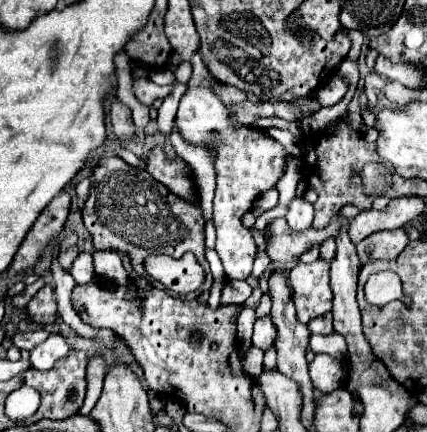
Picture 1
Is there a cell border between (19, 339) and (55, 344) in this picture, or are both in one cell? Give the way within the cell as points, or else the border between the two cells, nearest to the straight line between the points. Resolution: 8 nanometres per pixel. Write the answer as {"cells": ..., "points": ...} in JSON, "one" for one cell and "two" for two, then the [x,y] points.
{"cells":"two","points":[[29,352],[32,351],[34,347],[38,347],[40,343],[44,343],[44,341],[46,341],[46,339],[48,339],[48,337],[51,334]]}

